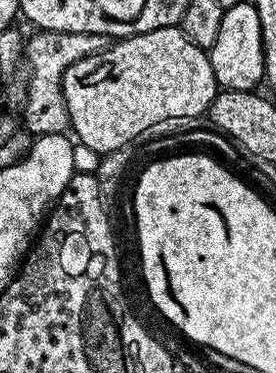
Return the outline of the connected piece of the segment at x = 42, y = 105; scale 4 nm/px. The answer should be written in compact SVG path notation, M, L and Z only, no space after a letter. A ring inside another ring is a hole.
M40 30L33 38L27 39L24 47L26 66L30 73L28 79L28 99L24 101L22 115L23 129L28 129L32 136L41 134L63 134L69 129L68 109L62 92L62 80L66 68L78 60L99 50L107 50L110 39L107 34L87 34L86 32L58 32Z

